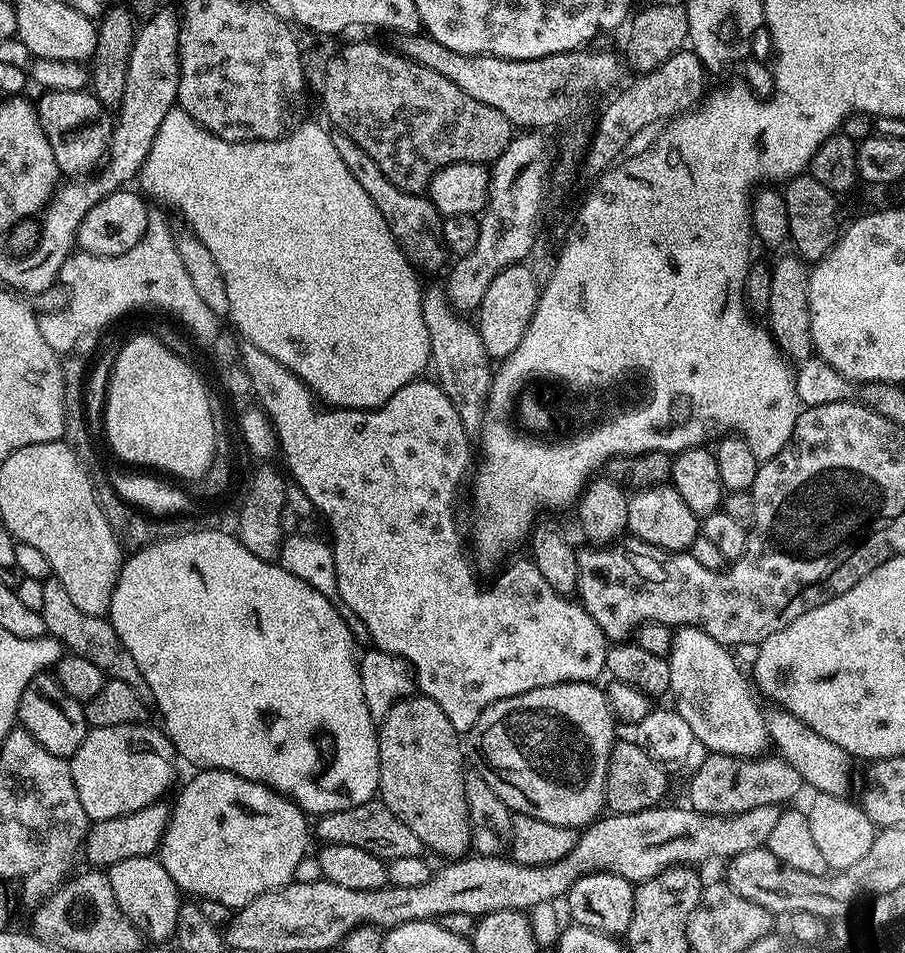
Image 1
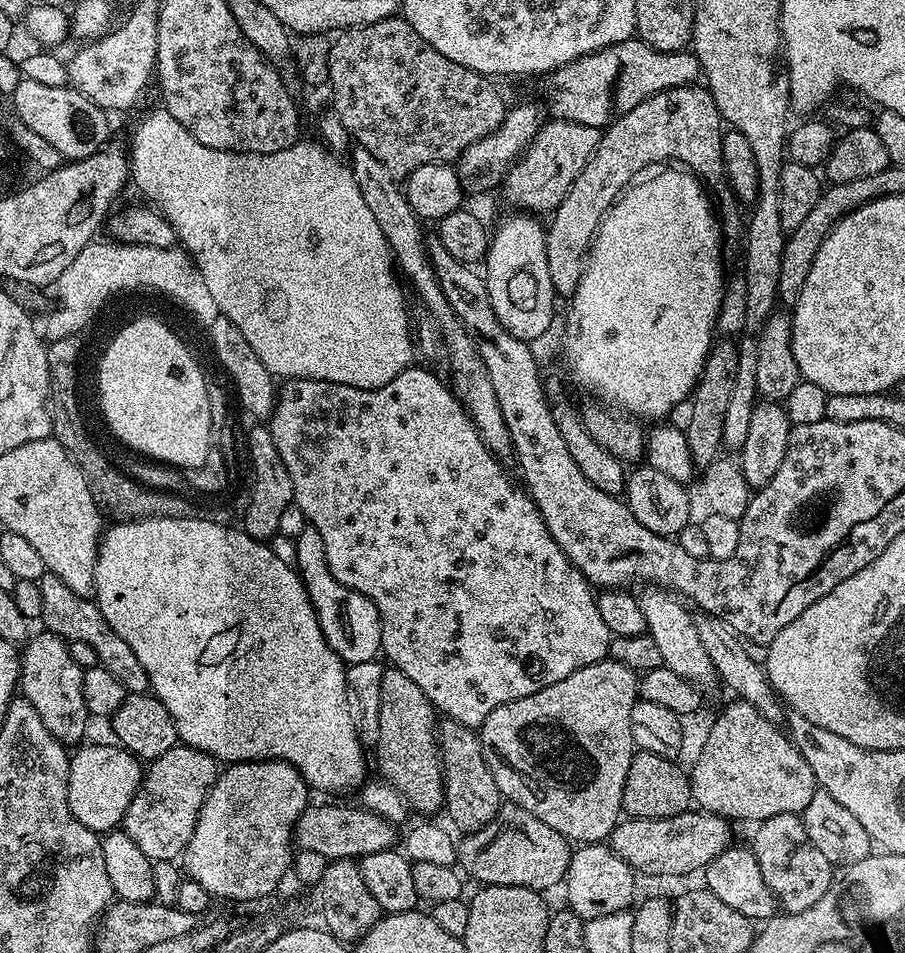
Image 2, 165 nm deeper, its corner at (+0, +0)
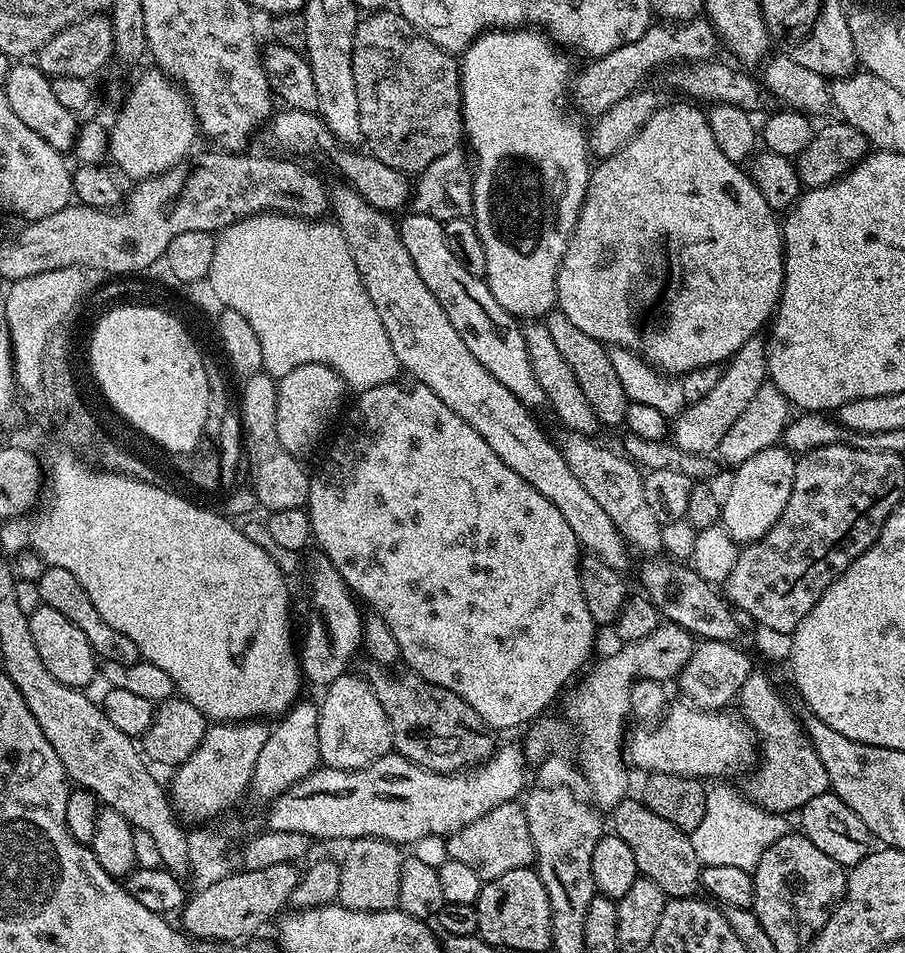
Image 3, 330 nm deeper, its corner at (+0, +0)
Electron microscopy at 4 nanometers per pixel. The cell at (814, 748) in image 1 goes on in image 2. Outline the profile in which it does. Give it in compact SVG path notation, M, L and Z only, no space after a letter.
M707 614L696 616L696 629L698 630L698 639L702 646L706 646L706 658L710 658L712 667L717 677L724 679L724 684L739 699L750 702L762 714L762 718L767 720L779 721L781 701L772 690L772 683L768 681L768 673L765 672L763 663L759 659L748 653L749 645L745 643L740 635L731 628L722 618L714 618Z

